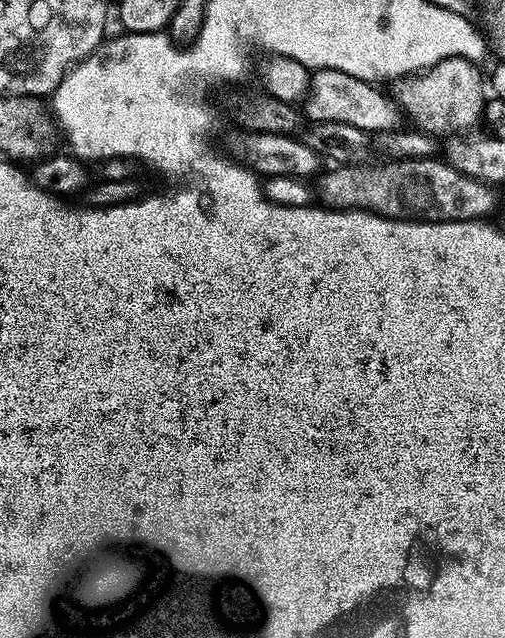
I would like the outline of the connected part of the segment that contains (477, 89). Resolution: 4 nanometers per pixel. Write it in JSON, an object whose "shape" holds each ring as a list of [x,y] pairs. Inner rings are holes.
{"shape":[[[445,59],[405,84],[405,112],[416,117],[419,123],[417,126],[423,132],[433,132],[442,137],[445,136],[445,131],[458,131],[461,127],[470,127],[483,118],[484,75],[474,67],[477,66],[469,59]]]}

